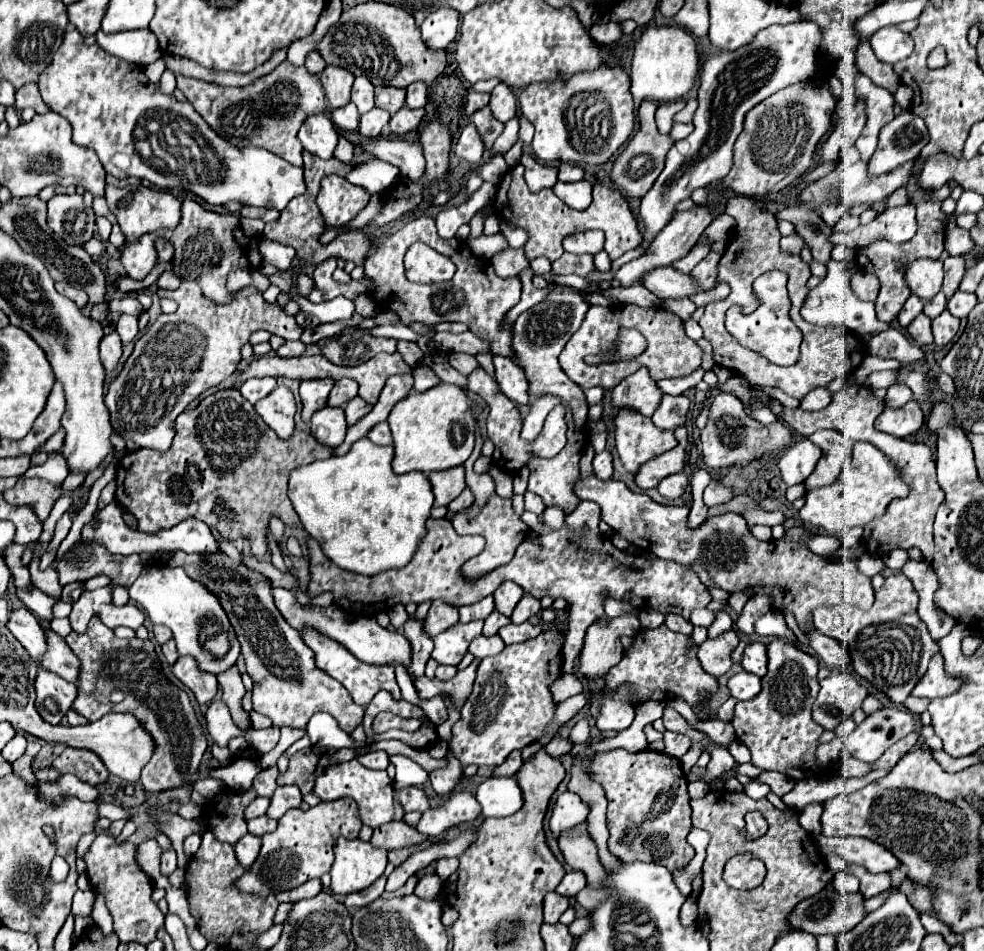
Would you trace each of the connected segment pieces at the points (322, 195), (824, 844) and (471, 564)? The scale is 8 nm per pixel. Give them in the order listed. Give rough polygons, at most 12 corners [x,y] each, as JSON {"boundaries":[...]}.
{"boundaries":[[[345,177],[321,183],[317,205],[327,227],[339,229],[369,201]],[[825,837],[821,855],[837,853],[869,873],[897,869],[899,859],[863,837]],[[497,495],[475,519],[457,513],[459,535],[487,541],[461,567],[467,581],[509,563],[529,527]]]}

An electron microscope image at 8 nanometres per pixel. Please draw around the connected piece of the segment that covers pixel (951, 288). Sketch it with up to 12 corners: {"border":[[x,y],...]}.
{"border":[[965,257],[945,259],[943,293],[951,299],[965,275]]}

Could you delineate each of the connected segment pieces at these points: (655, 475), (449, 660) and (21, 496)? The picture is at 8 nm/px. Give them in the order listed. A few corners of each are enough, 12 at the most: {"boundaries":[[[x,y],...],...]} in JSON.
{"boundaries":[[[675,429],[679,445],[647,461],[635,481],[641,489],[657,487],[663,477],[687,465],[689,435]],[[483,621],[457,623],[439,633],[431,657],[459,665],[469,643],[483,631]],[[19,479],[5,491],[11,505],[31,505],[47,519],[61,489],[45,479]]]}

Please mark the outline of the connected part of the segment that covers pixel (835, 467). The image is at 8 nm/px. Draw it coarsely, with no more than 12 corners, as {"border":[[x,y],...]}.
{"border":[[815,431],[809,437],[823,457],[805,489],[835,481],[849,461],[853,441],[843,433]]}

